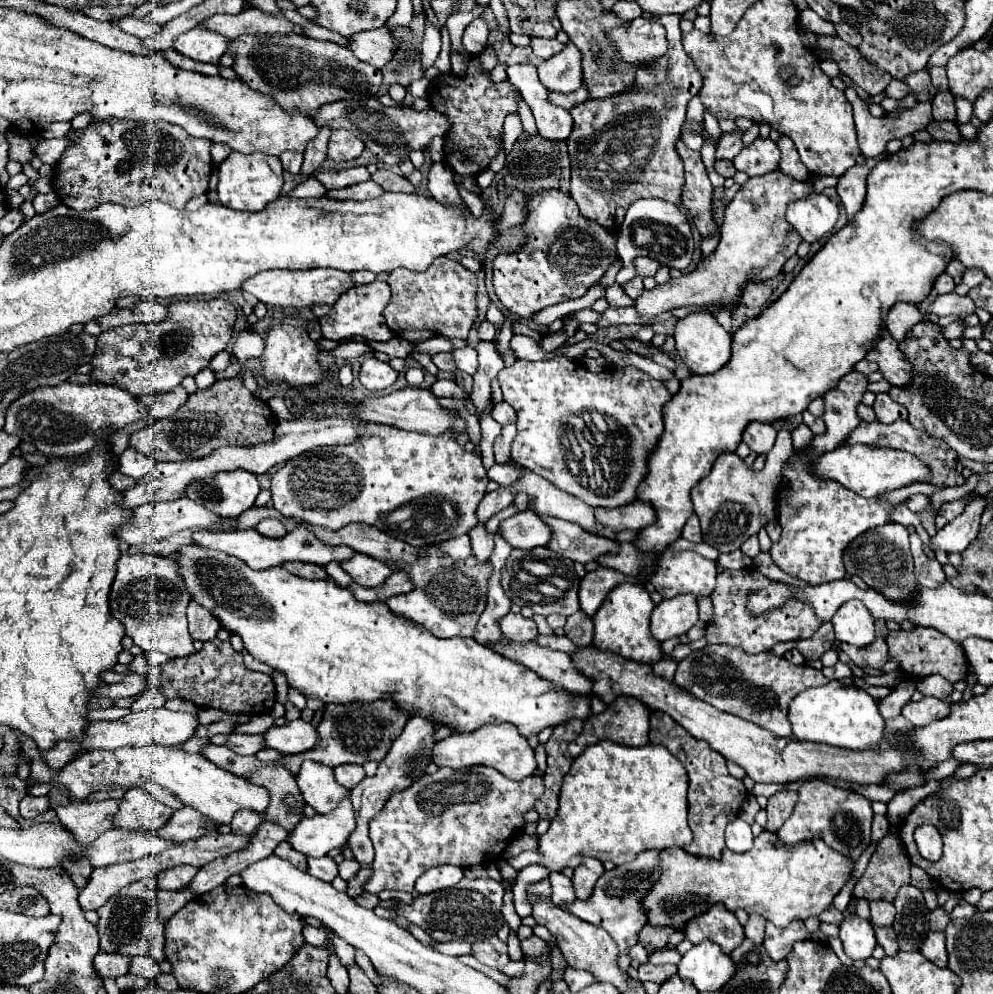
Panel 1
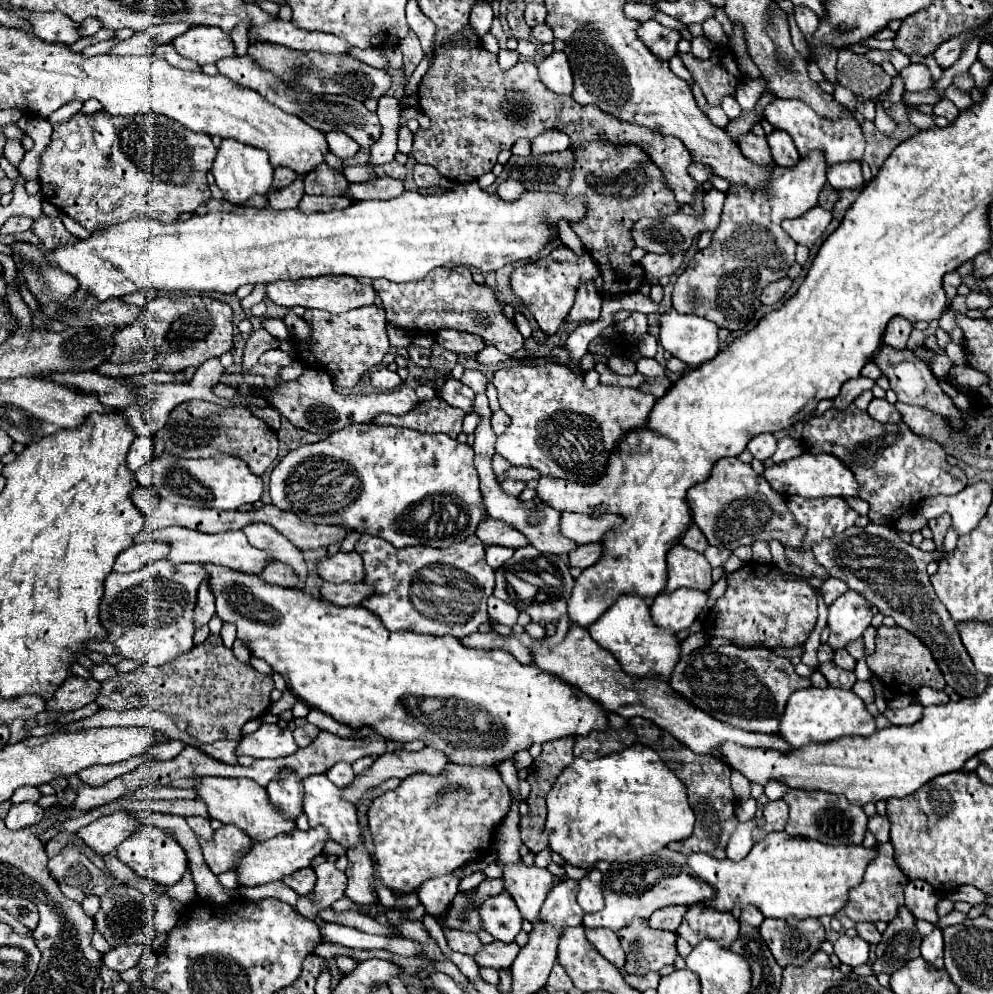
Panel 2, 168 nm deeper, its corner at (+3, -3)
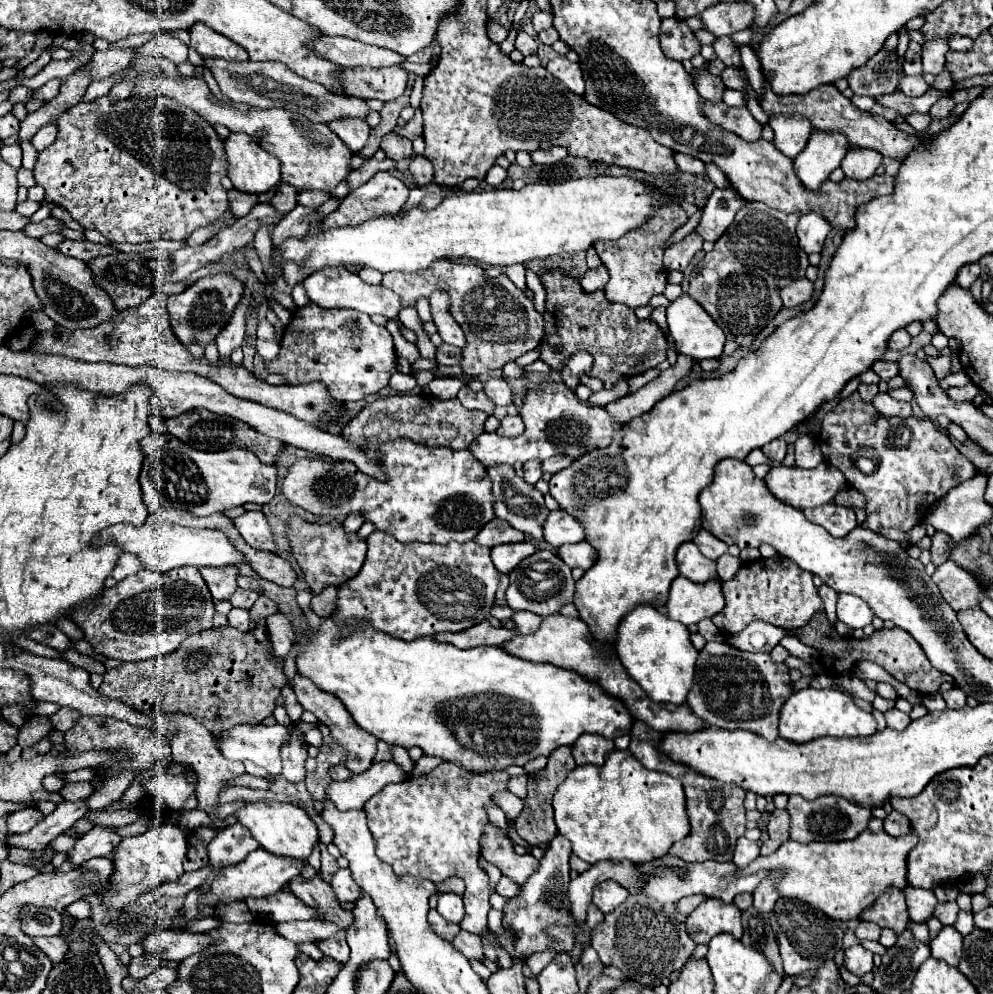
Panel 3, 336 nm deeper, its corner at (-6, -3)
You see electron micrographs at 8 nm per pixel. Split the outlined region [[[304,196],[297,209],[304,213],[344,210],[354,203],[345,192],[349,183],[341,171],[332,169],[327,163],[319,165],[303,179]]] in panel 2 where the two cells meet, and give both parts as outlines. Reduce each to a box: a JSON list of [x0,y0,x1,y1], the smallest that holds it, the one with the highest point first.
[[303,163,349,197],[297,194,354,213]]

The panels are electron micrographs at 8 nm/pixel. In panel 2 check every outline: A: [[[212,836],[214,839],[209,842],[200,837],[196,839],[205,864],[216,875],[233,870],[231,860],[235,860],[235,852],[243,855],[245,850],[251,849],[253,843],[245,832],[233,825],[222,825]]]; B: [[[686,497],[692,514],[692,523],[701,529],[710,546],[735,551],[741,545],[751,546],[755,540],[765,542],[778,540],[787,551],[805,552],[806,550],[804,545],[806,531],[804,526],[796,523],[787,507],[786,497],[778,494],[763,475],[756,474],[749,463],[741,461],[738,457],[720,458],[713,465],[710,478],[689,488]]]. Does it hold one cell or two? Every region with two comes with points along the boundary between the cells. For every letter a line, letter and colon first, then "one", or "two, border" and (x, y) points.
A: one
B: one

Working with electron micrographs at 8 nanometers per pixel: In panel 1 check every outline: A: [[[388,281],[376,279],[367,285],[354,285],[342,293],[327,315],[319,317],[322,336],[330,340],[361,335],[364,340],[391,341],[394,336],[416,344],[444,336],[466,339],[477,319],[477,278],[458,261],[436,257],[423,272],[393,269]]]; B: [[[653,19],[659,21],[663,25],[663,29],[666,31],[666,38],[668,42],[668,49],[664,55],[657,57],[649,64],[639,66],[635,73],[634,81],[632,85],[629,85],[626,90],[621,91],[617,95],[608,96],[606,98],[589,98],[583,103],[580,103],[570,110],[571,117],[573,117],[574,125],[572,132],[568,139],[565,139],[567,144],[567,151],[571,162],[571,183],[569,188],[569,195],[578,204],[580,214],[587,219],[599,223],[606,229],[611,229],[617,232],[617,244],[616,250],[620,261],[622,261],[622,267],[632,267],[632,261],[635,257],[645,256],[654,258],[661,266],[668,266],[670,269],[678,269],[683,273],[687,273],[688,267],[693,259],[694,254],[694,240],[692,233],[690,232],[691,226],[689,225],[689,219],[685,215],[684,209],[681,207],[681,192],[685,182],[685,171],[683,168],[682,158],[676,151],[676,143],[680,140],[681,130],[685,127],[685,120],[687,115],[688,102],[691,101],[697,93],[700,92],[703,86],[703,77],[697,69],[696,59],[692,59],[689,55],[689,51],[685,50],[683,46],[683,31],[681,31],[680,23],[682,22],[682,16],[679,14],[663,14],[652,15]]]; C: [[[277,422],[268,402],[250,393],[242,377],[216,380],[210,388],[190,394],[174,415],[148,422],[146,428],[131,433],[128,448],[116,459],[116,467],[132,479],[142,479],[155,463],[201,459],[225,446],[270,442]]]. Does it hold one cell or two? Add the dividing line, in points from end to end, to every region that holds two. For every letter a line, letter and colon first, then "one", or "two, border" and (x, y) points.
A: two, border (387, 282), (390, 288), (390, 296), (382, 311), (382, 316), (387, 327), (394, 335)
B: two, border (680, 206), (661, 198), (638, 198), (627, 209), (617, 231)
C: two, border (128, 448), (131, 447), (138, 450), (155, 462)

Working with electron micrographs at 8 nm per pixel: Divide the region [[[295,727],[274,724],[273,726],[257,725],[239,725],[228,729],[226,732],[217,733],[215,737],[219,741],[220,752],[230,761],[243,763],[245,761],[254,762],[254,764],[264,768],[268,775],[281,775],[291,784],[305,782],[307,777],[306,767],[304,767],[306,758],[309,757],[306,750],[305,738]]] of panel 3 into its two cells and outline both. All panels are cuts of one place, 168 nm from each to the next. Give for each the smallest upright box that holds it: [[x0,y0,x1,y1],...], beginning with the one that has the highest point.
[[217,725,291,776],[281,726,309,784]]

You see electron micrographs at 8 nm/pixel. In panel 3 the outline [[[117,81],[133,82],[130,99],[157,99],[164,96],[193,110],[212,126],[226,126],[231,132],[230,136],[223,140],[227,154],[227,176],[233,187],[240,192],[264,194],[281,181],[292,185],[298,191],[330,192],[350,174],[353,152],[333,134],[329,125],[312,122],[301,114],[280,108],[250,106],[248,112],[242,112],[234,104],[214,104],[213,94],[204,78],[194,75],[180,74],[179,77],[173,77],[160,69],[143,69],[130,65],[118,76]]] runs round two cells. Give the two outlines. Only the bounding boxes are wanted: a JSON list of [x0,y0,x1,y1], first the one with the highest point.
[[117,65,353,192],[226,132,281,194]]

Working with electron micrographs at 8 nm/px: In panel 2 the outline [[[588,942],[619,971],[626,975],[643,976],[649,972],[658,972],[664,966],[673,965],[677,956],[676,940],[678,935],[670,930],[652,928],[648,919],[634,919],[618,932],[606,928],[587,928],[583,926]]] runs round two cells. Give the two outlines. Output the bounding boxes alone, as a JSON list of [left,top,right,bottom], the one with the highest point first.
[[616,919,678,976],[583,926,625,971]]

